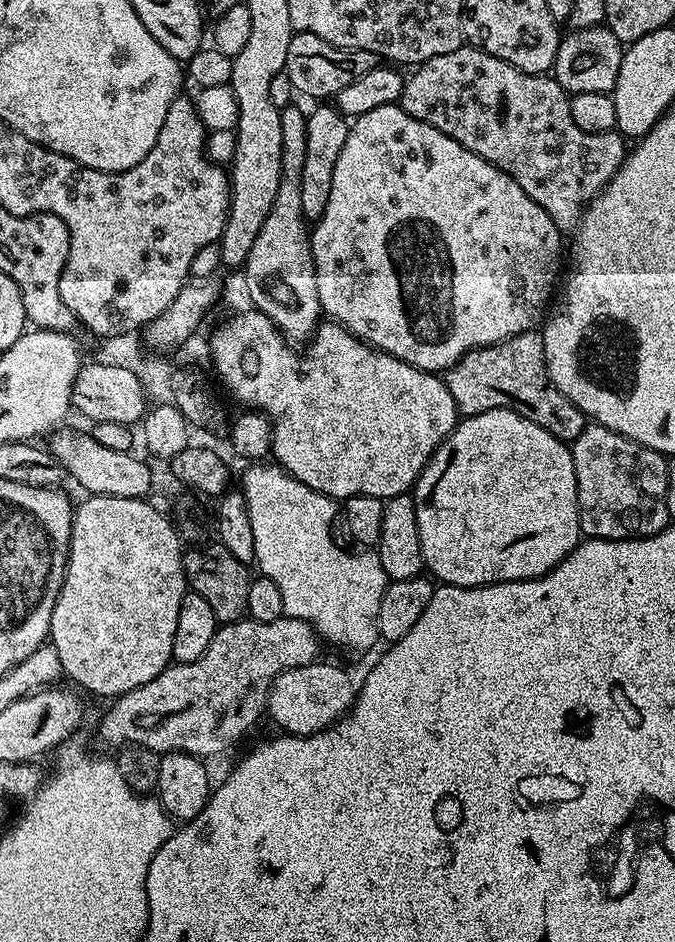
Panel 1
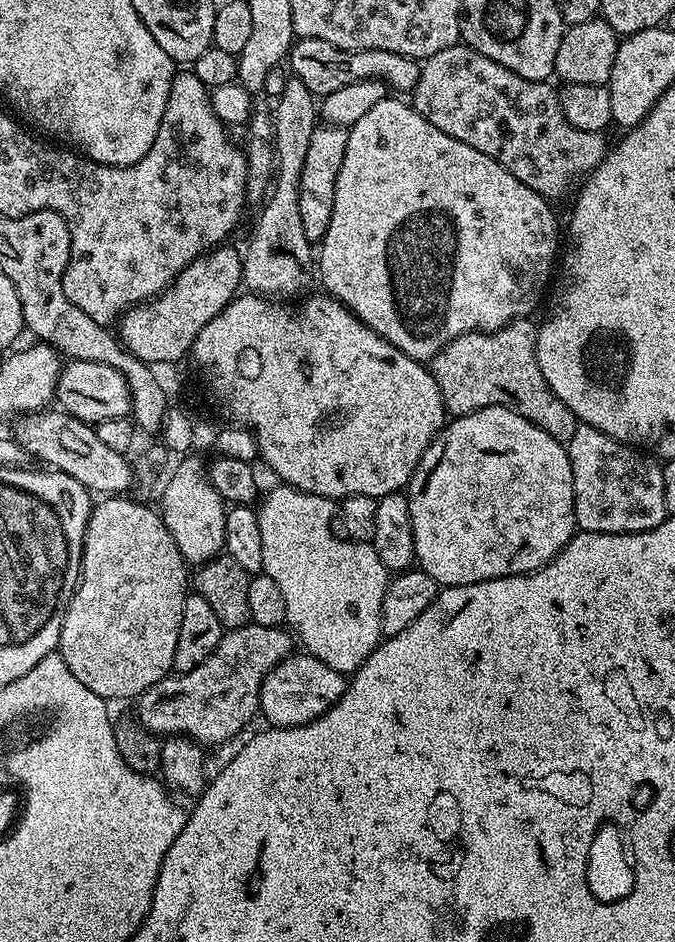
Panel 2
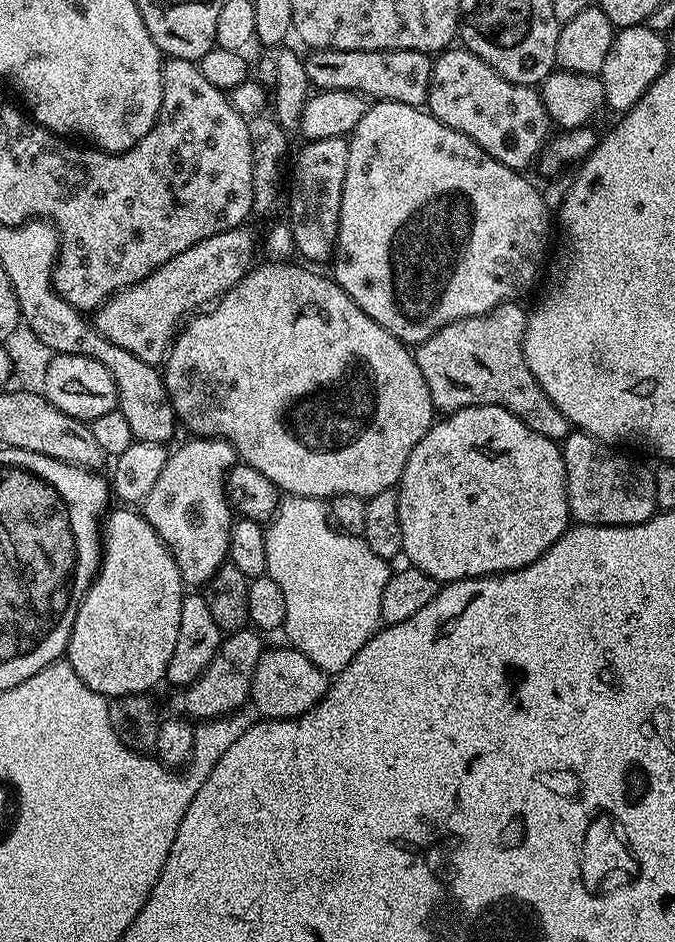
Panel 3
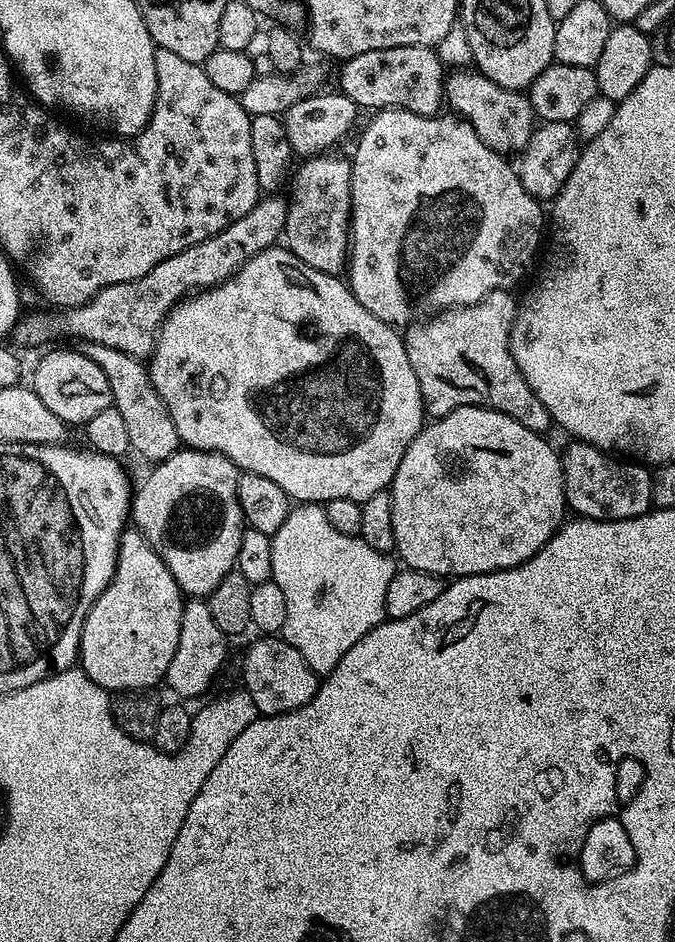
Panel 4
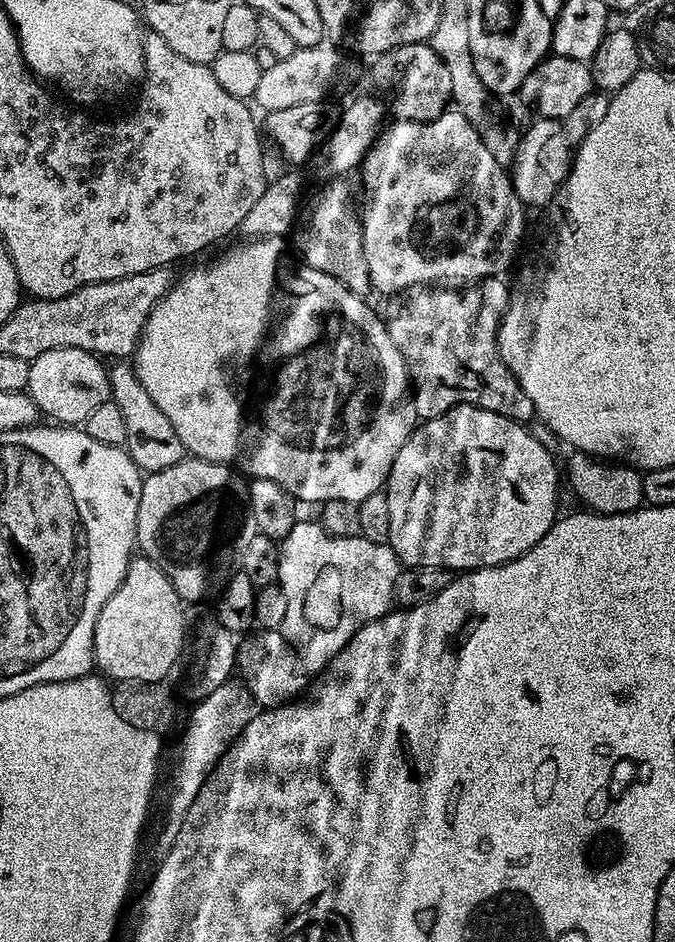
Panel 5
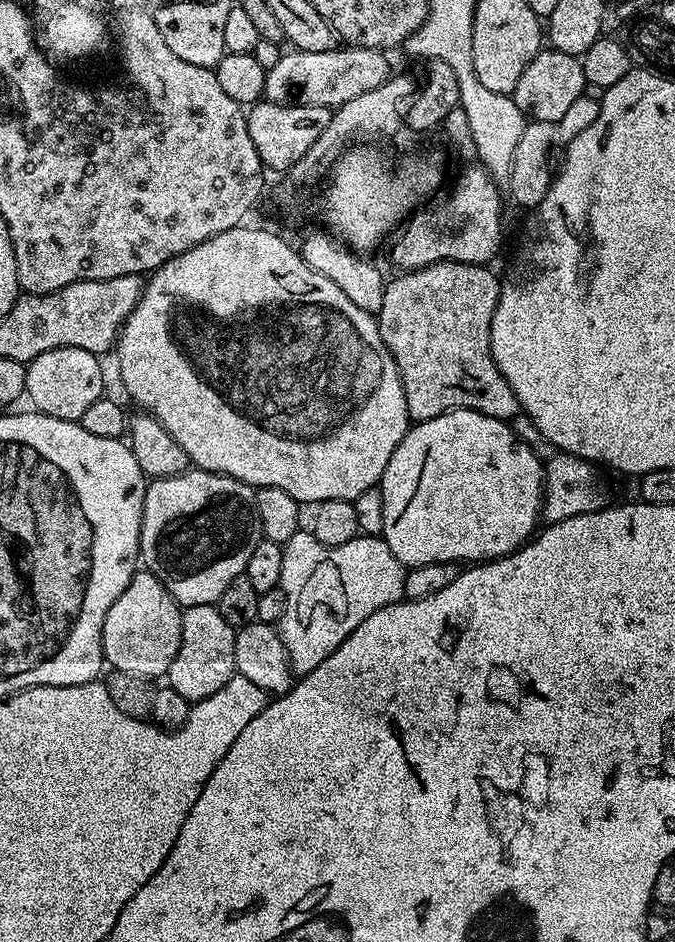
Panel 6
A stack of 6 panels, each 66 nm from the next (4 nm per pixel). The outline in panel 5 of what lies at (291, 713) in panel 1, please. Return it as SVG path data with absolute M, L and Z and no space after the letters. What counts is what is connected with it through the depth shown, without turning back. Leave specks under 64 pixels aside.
M279 630L247 633L236 645L235 671L261 709L289 704L310 684L310 673L302 666L299 652L288 645L288 639Z

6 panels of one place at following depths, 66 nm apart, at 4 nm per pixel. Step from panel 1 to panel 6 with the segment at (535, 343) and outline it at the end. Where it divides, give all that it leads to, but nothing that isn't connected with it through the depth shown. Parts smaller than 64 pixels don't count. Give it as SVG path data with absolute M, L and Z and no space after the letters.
M443 260L425 268L401 271L396 274L400 276L393 280L391 277L385 283L378 323L382 342L386 342L390 354L396 359L398 374L406 394L409 421L438 418L455 408L474 410L509 422L521 415L518 398L514 390L510 390L510 382L506 382L492 357L490 330L502 283L501 277L496 277L492 270L482 264Z

